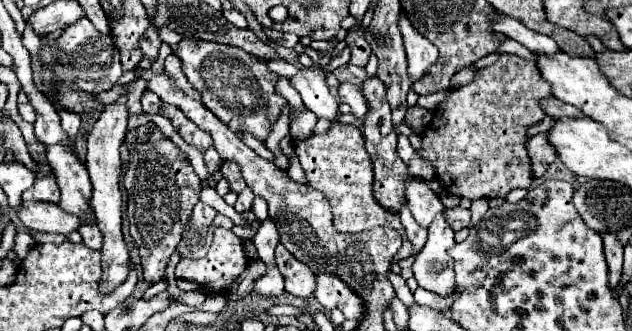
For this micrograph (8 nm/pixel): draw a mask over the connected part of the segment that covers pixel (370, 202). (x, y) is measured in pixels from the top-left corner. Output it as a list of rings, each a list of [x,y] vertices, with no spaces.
[[[332,123],[330,131],[324,135],[312,135],[306,141],[300,141],[294,145],[294,151],[302,163],[302,169],[306,173],[306,181],[310,187],[320,189],[334,213],[334,225],[340,233],[360,233],[364,229],[372,229],[378,225],[392,227],[400,231],[402,235],[402,247],[394,255],[393,262],[410,257],[412,243],[408,243],[408,237],[404,233],[404,227],[400,223],[398,213],[384,211],[382,205],[374,197],[374,167],[364,147],[364,137],[356,127],[346,127],[342,123]]]

